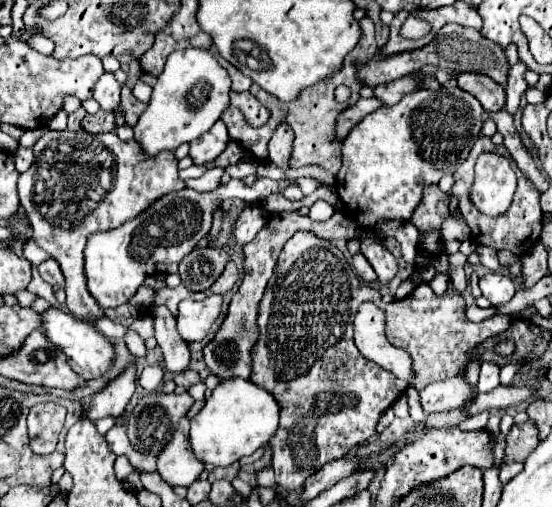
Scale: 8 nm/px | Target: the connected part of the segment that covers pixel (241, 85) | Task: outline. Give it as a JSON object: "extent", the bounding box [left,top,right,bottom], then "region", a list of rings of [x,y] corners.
{"extent":[216,55,252,93],"region":[[[216,55],[216,57],[218,57],[218,63],[230,73],[230,79],[232,79],[232,91],[238,91],[238,93],[248,91],[250,85],[252,85],[252,81],[250,81],[246,75],[242,75],[234,65],[230,65],[226,59],[222,59],[220,55]]]}

